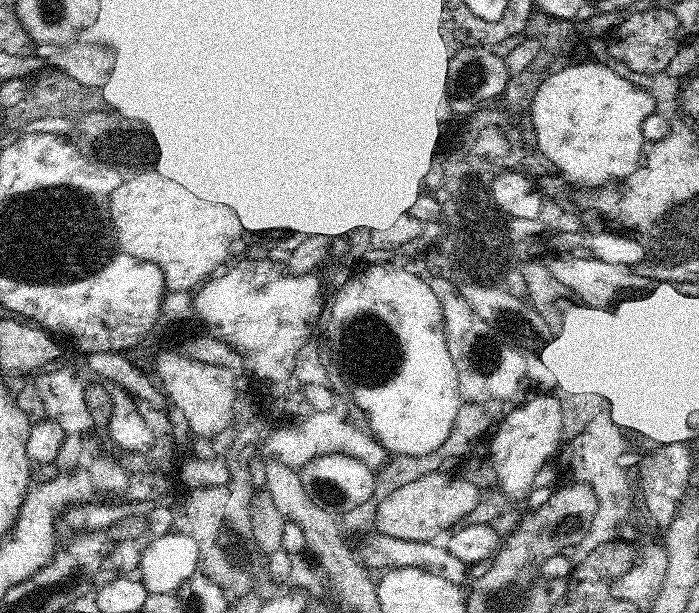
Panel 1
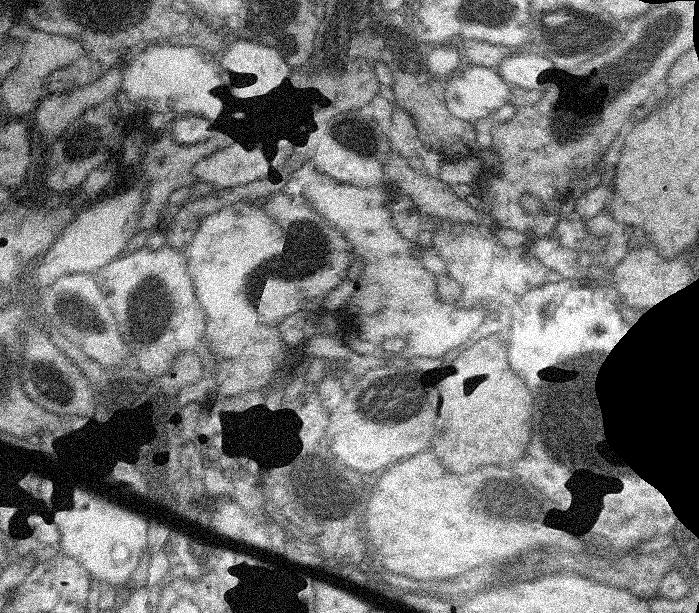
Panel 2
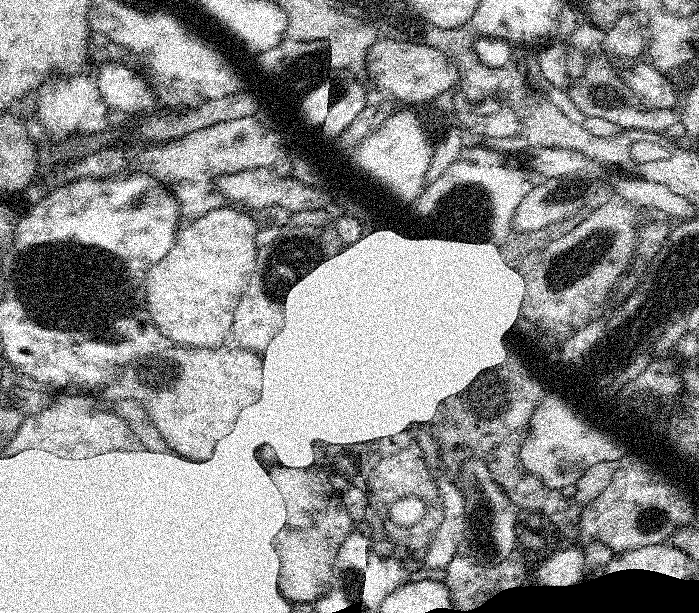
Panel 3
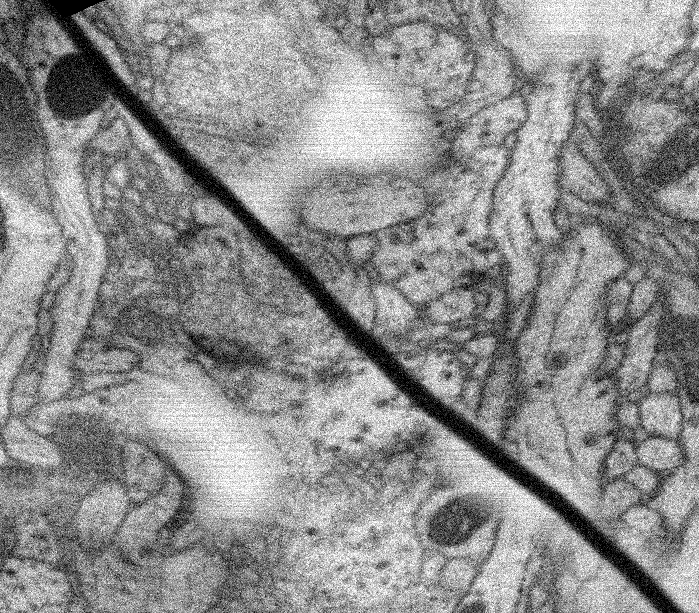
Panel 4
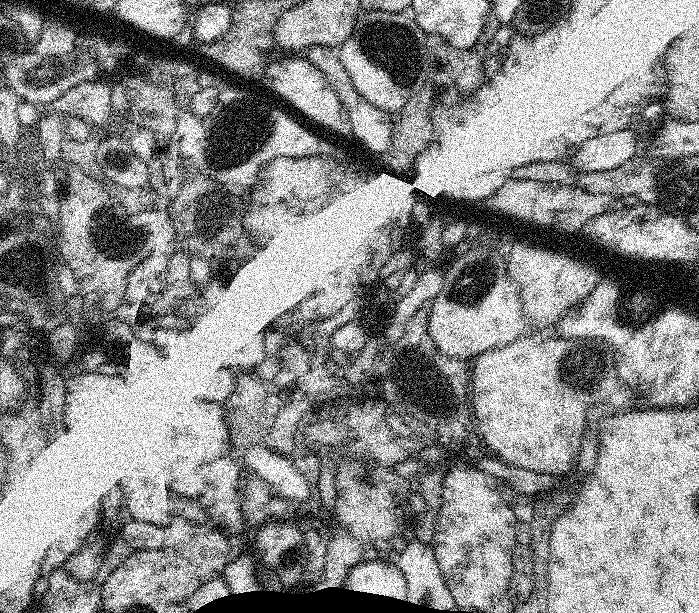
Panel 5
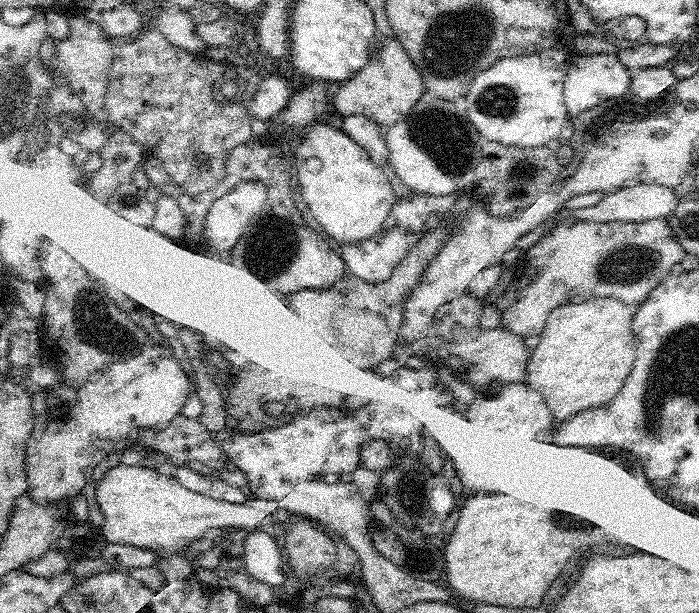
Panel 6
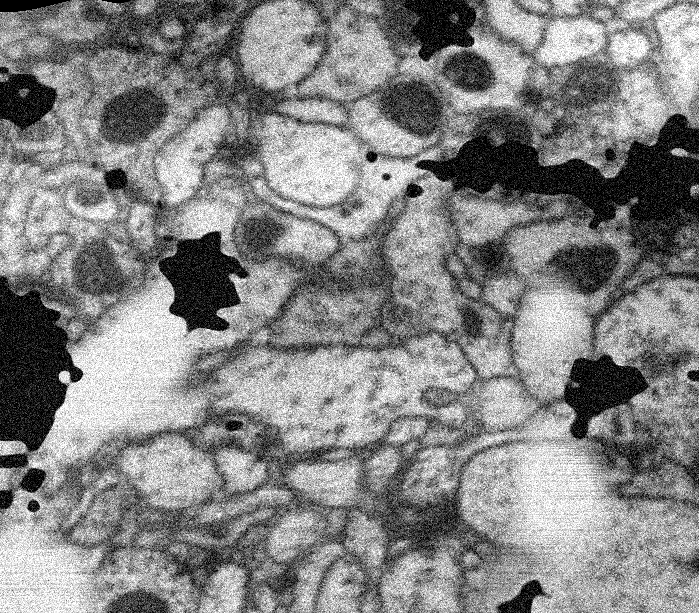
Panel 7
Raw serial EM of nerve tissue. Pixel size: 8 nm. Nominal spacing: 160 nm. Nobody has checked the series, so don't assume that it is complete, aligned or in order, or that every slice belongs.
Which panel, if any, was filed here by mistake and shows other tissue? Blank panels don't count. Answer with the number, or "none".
4

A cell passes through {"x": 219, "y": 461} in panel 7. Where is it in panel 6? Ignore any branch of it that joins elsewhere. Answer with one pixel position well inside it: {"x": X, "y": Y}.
{"x": 211, "y": 487}

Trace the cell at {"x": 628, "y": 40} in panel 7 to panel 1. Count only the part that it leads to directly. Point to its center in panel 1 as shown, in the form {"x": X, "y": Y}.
{"x": 118, "y": 596}

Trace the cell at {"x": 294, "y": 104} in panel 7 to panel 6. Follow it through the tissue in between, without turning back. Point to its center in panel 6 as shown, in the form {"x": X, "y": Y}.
{"x": 363, "y": 131}

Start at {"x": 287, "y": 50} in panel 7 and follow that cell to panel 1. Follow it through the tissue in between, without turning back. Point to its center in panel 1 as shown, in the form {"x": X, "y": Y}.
{"x": 420, "y": 604}

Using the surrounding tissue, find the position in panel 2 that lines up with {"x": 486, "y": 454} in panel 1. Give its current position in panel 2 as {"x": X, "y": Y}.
{"x": 168, "y": 209}

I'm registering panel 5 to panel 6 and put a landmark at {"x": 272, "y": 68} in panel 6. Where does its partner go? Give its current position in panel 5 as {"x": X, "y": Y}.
{"x": 205, "y": 10}

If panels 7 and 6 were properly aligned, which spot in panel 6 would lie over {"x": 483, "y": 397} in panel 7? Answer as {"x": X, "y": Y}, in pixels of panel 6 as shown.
{"x": 487, "y": 412}

